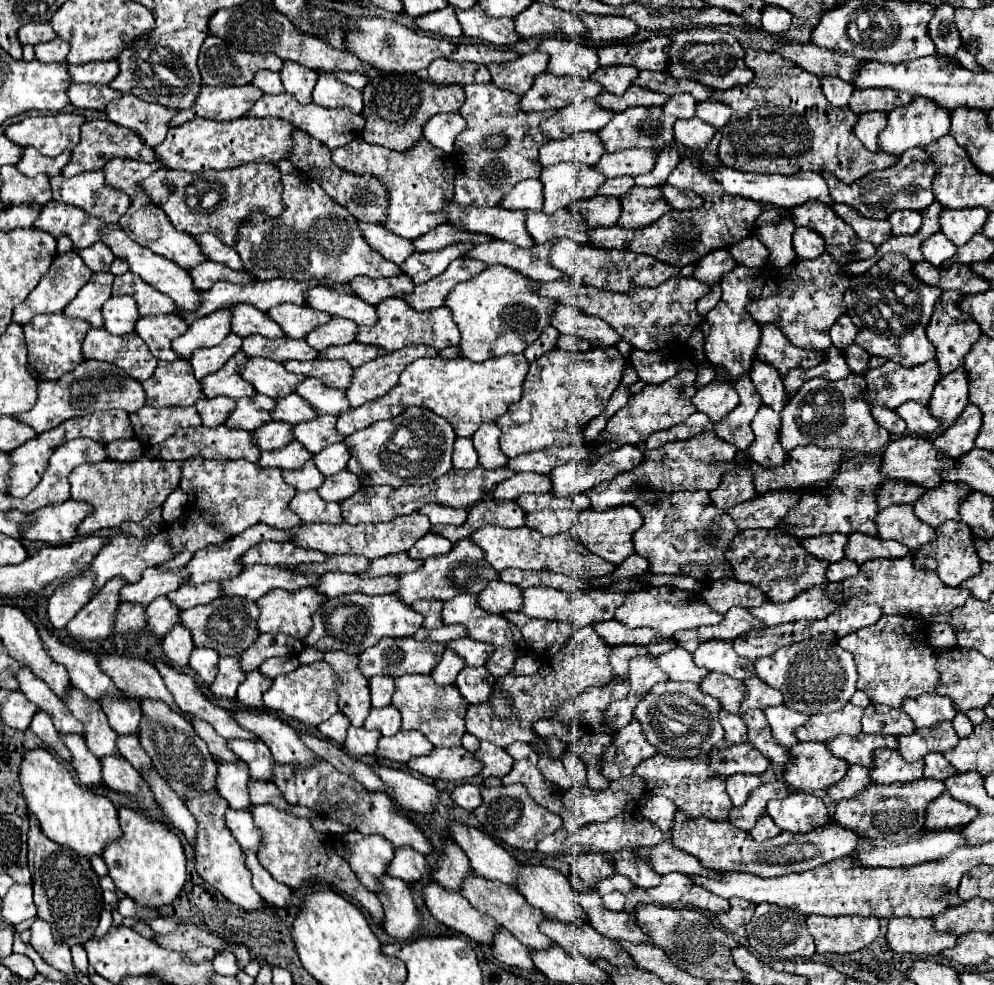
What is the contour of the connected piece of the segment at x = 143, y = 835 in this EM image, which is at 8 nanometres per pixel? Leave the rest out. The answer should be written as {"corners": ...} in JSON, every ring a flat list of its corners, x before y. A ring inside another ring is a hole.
{"corners":[[120,807,118,815,124,835,118,841,108,843,102,853,114,885,138,905,160,907,172,903,186,881,186,857,178,835,172,833,168,825,130,807]]}

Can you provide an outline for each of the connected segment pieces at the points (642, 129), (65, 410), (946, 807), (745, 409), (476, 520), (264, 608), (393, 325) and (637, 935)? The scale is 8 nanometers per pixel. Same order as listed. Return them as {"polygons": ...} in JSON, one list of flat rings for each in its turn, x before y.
{"polygons":[[[630,107,618,113,604,129,600,129,600,139,608,153,628,149,628,147,666,147,674,141,674,121,676,117,666,115,662,107]],[[88,359,56,381,42,381,38,385,36,407,28,413,20,413,18,419,22,423,28,423,36,433,44,433,72,417,84,417,94,411,122,409,126,413,136,413,144,405,144,401,146,401,146,395,142,385,136,379,132,379,124,369,108,361]],[[948,791,940,795,932,805,928,805,926,811,926,831,944,831,944,829,956,829,968,825,974,817,978,817,978,809,968,803,960,803,952,799]],[[744,373,742,377,738,377,734,381,734,389,740,395,738,407,720,423,714,424,713,430,724,441,735,445,738,450,745,451,754,441,750,423,756,411,762,407,762,399,750,381,750,373]],[[486,499,474,505,468,511,468,519,464,525,434,525,432,531,444,535,452,543,470,537,476,529,484,525,500,525,500,527,522,527,526,521,526,513,514,501,494,501]],[[314,587,286,591,272,589,256,603,260,607,258,631,260,633,286,633,304,639,312,629,312,615,326,601]],[[388,299,382,301,378,307,378,323,372,327,360,327,360,333,356,341,366,345,384,347,386,351,396,351,406,345,418,343,418,345,430,345,436,349,446,349,460,343,460,331,452,319,452,311,448,307,440,307,434,311,416,311,402,299]],[[584,891,578,895,578,901,584,909,584,913,588,915,588,923,602,933,604,937,618,941,618,939,626,939,632,943,646,943,648,937,642,933,642,929,638,929,636,925,636,917,632,913,620,911,608,911,602,905,602,899,596,891]]]}

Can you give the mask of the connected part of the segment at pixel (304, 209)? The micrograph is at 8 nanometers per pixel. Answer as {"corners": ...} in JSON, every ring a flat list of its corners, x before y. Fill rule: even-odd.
{"corners":[[294,171,290,175,282,175,282,185,282,197,286,201,284,215,280,219,270,219,264,213,252,213,252,217,248,217,240,227,234,249,244,261,244,271,256,275,258,281,278,277,294,281,332,279,340,283,350,283,358,275,380,279,404,273,396,263,386,261,366,243,356,217,330,199,316,181],[282,221,286,221,286,225,278,225]]}

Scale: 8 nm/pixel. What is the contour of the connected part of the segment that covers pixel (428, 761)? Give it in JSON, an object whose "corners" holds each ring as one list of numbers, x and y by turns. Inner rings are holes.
{"corners":[[450,747,434,749,430,755,424,757,414,757,414,761,408,763,408,769,432,779,466,781,480,773,482,763,464,747]]}

